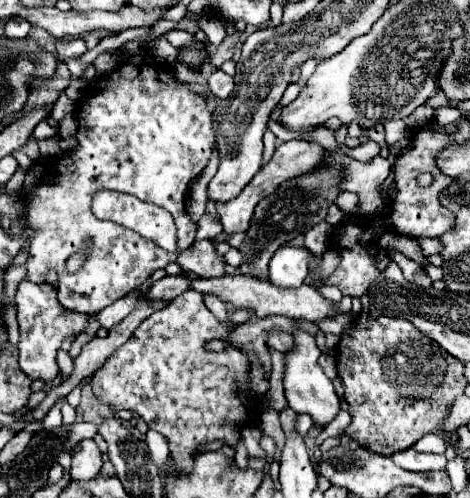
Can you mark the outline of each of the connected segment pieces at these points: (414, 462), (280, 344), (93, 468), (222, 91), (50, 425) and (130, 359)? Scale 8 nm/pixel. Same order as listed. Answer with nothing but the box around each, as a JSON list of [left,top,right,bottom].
[[392,448,448,472],[266,330,292,352],[72,440,102,480],[208,70,234,100],[40,398,66,432],[92,290,256,472]]

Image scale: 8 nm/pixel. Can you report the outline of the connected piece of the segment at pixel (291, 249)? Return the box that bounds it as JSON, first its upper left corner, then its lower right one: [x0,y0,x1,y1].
[268,246,310,288]

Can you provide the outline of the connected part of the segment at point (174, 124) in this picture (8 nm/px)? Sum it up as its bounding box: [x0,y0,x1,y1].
[26,54,216,312]

